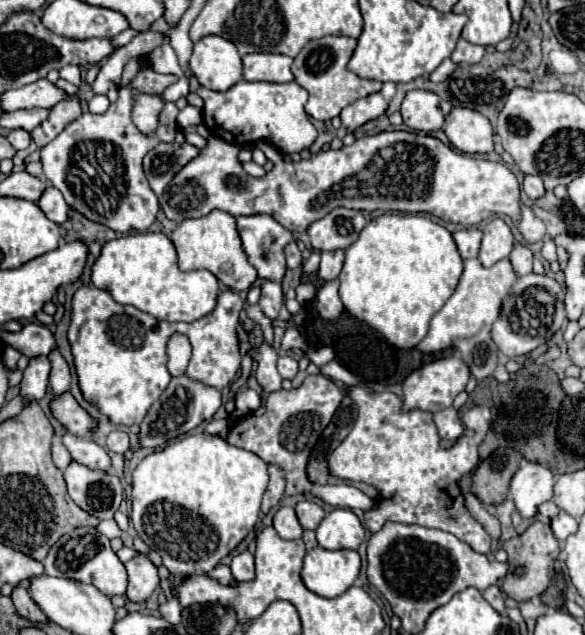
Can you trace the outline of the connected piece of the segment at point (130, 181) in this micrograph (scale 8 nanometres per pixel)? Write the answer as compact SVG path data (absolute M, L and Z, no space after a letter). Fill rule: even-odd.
M149 67L143 69L133 79L133 83L129 87L119 89L119 99L109 107L107 113L103 113L103 115L83 113L79 119L69 123L49 145L45 145L41 149L41 165L43 165L45 179L47 179L47 183L51 183L53 187L57 187L63 193L63 197L65 197L65 201L71 209L79 211L83 217L87 217L95 223L101 223L101 225L105 225L113 231L119 231L119 233L147 231L151 227L151 223L155 221L157 211L159 211L159 201L157 201L157 195L151 191L151 187L145 179L141 161L149 153L149 149L153 149L155 145L159 145L163 141L171 143L175 139L175 135L177 135L177 121L175 119L177 119L179 109L177 109L175 103L165 103L161 117L159 117L159 131L153 137L145 137L131 121L131 95L135 91L161 95L161 91L175 81L177 81L177 75L159 75Z

